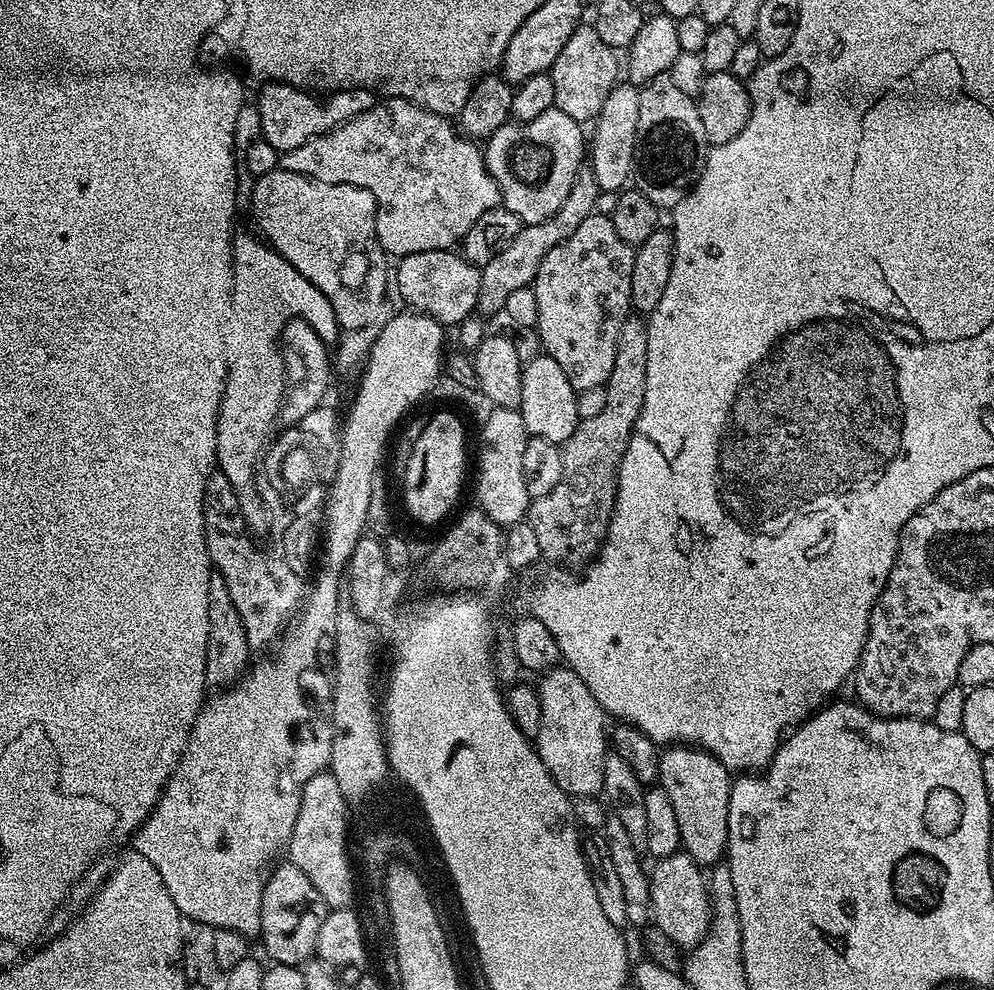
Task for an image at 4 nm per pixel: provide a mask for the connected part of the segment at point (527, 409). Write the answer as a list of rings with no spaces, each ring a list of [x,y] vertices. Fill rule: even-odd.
[[[542,354],[525,364],[522,370],[522,402],[518,410],[529,436],[546,438],[546,442],[563,446],[581,422],[576,393],[562,371],[562,366],[558,366],[554,358]]]

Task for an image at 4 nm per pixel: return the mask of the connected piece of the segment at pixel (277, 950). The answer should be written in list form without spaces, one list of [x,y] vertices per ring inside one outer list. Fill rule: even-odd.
[[[290,862],[277,863],[268,875],[266,886],[262,890],[260,907],[260,930],[258,940],[264,943],[264,952],[269,961],[278,964],[303,965],[304,961],[313,959],[318,930],[329,914],[329,906],[314,890],[310,878]]]

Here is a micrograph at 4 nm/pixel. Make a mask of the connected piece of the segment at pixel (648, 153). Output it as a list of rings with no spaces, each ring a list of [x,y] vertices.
[[[671,75],[654,78],[640,88],[638,134],[634,146],[634,187],[661,210],[671,210],[688,197],[699,180],[710,145],[693,97],[674,86]]]

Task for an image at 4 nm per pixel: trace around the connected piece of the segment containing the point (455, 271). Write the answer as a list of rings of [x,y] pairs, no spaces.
[[[426,250],[399,257],[394,268],[394,288],[400,291],[409,309],[423,312],[445,326],[460,325],[477,311],[480,268],[456,250]]]

